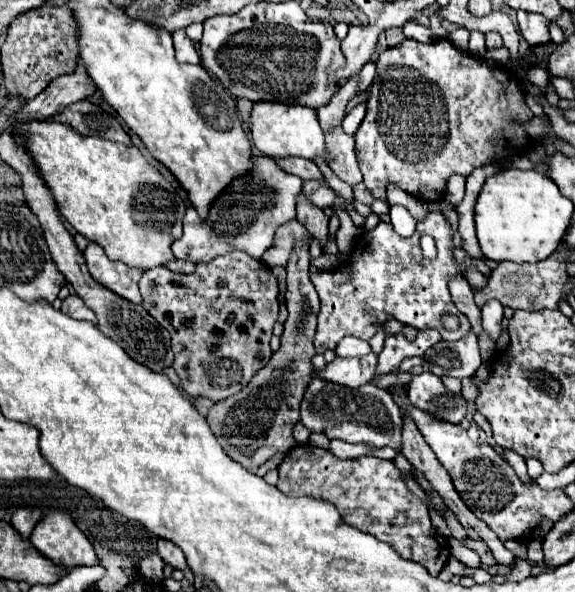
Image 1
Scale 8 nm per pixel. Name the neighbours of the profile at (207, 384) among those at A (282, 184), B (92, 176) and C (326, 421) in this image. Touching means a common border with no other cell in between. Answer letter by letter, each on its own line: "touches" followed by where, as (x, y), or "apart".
A: touches (230, 252)
B: touches (154, 266)
C: apart

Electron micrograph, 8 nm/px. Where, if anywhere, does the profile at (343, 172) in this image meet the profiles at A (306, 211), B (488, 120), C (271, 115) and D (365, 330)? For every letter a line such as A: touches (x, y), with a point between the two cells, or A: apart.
A: apart
B: touches (356, 159)
C: touches (324, 146)
D: apart

